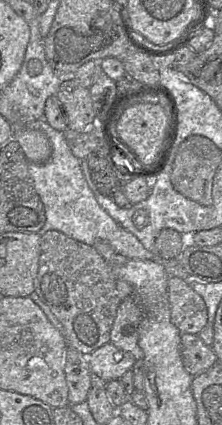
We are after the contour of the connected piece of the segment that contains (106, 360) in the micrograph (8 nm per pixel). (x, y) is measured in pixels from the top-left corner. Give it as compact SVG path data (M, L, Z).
M111 342L86 356L91 372L106 382L120 379L126 371L132 370L136 361L131 353L116 347Z

